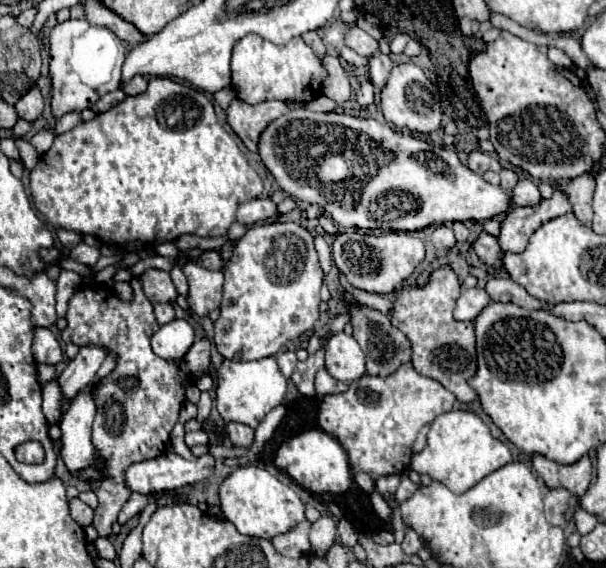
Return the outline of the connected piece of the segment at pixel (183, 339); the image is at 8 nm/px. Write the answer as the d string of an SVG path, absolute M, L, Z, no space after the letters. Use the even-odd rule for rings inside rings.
M174 319L154 333L154 353L168 361L180 361L196 339L196 329L186 319Z

